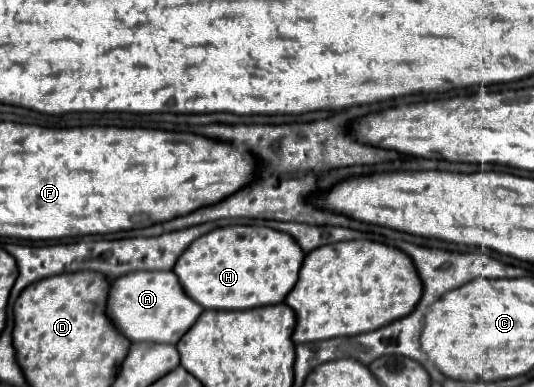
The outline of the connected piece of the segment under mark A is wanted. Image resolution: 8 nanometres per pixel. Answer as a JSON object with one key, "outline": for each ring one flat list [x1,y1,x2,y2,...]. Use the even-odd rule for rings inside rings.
{"outline":[[138,271,122,275,112,281,112,289,108,293,108,317,132,343,178,343,178,339,196,323,202,311,202,305,194,303,182,291,178,277,172,271]]}

